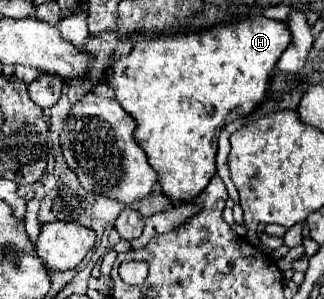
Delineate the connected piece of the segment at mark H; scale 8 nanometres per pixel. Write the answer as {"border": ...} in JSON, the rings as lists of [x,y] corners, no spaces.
{"border":[[[261,16],[225,22],[195,34],[177,34],[177,38],[139,40],[127,56],[121,56],[111,64],[107,86],[115,90],[115,98],[125,112],[135,118],[135,140],[147,154],[151,168],[157,172],[163,196],[175,202],[187,202],[203,192],[215,176],[215,154],[221,128],[235,118],[249,116],[265,102],[273,68],[289,42],[291,34],[283,22]]]}

